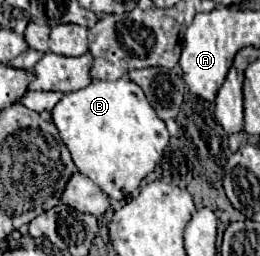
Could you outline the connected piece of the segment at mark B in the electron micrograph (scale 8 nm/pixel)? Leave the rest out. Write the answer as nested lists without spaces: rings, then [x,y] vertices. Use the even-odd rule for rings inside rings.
[[[121,77],[117,81],[91,81],[85,89],[65,93],[63,99],[53,107],[51,119],[59,131],[59,137],[67,145],[75,167],[83,175],[93,179],[101,187],[101,191],[105,191],[109,199],[115,201],[125,199],[139,187],[145,175],[149,175],[155,169],[157,161],[163,155],[163,149],[169,143],[169,131],[165,123],[155,115],[141,87],[133,83],[129,77]]]

